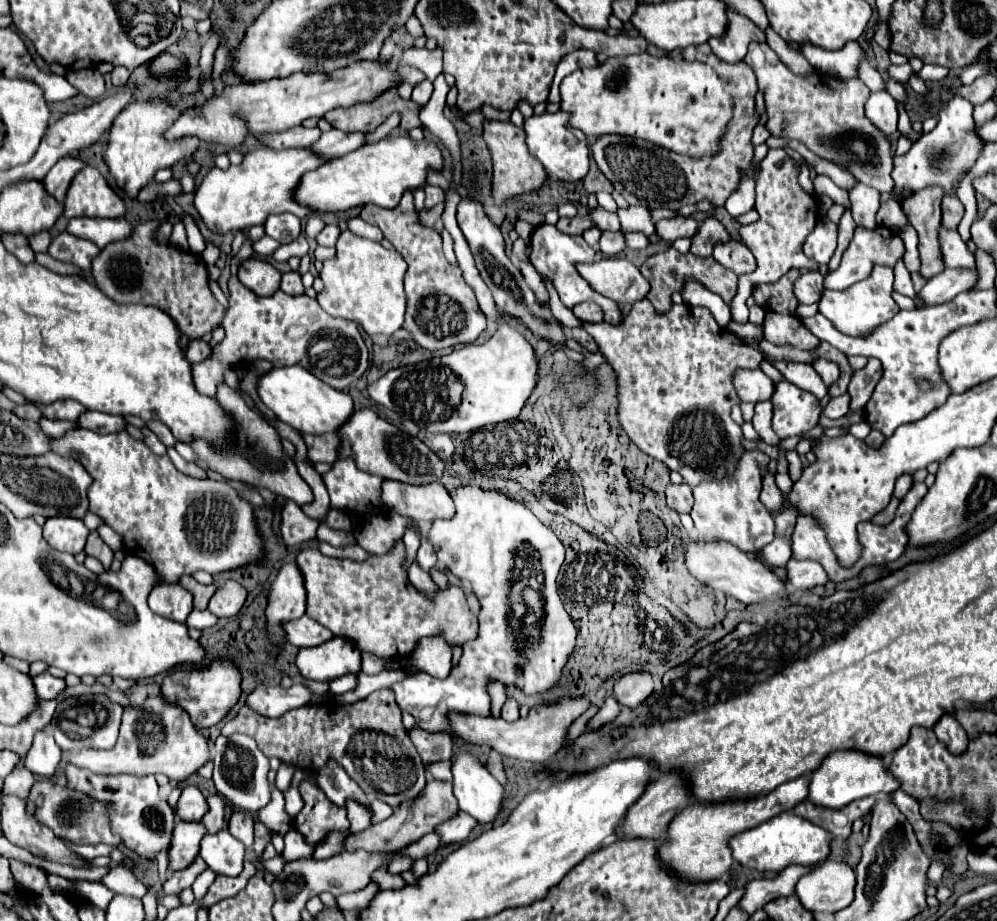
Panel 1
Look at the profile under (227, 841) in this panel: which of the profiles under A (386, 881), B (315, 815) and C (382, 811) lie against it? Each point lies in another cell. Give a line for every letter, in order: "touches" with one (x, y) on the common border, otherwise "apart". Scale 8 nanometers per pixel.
A: apart
B: apart
C: apart

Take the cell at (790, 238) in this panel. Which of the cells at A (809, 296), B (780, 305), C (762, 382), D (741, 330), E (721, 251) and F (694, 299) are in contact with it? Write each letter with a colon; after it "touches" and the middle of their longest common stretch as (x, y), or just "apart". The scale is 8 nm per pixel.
A: touches (810, 270)
B: touches (775, 281)
C: apart
D: touches (739, 322)
E: touches (753, 256)
F: touches (731, 313)

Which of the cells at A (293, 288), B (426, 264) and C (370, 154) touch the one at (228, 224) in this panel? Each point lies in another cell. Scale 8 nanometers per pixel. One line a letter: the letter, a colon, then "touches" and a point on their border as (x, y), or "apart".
A: apart
B: apart
C: touches (299, 185)

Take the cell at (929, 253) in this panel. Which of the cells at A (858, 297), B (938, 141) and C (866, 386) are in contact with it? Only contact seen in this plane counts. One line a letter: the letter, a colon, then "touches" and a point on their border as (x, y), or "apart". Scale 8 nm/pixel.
A: apart
B: touches (931, 185)
C: apart

